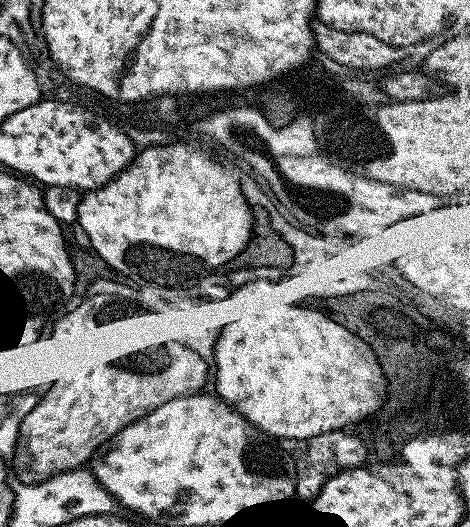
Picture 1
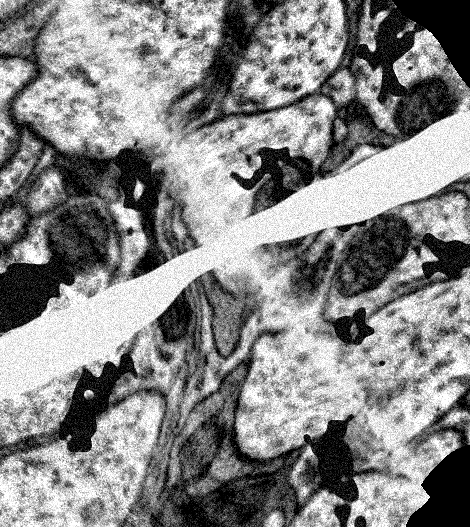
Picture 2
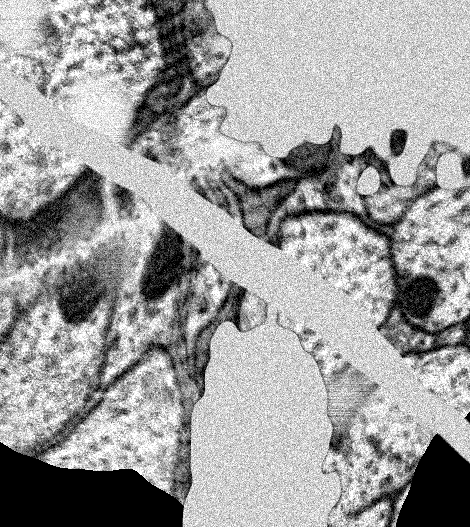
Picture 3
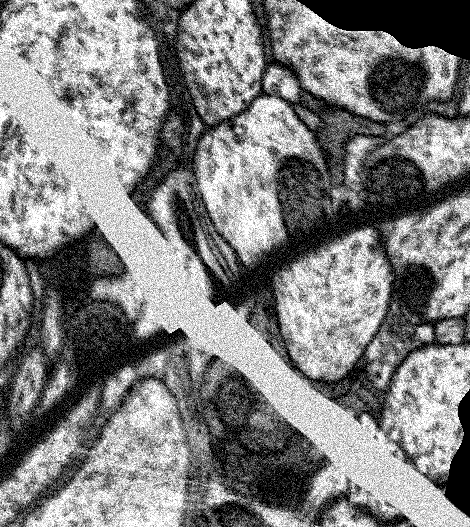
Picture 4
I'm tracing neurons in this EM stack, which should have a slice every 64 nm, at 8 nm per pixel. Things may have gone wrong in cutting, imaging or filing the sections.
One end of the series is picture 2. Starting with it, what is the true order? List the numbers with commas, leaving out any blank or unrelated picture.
2, 4, 1, 3

